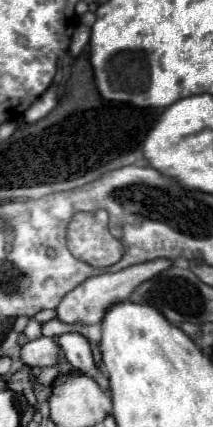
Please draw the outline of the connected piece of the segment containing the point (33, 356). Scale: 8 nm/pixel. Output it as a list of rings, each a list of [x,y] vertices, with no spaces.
[[[39,337],[21,347],[21,361],[29,367],[47,367],[59,363],[59,345],[51,337]]]

